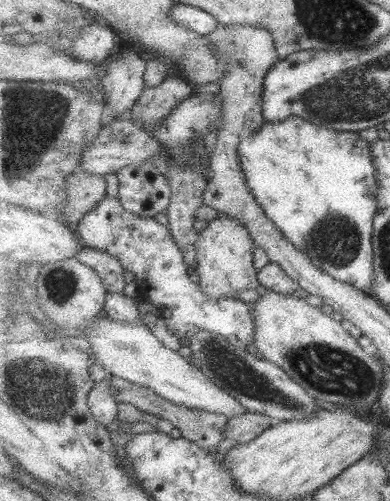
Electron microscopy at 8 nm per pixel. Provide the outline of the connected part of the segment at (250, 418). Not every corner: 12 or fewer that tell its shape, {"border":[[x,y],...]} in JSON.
{"border":[[246,411],[229,419],[225,438],[240,444],[274,424],[268,415]]}

